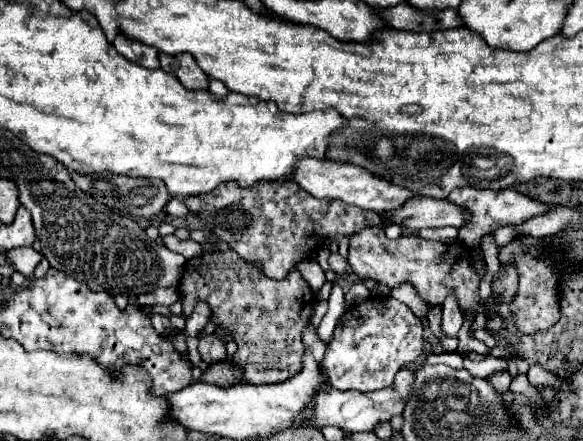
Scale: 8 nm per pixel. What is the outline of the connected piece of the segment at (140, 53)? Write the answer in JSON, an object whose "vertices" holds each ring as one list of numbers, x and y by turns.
{"vertices":[[116,37,114,41,114,47,120,55,124,55,128,61,132,63,138,63,146,69,160,69,160,61,158,61,158,51,148,47,148,45,142,45,138,41,126,41,124,37]]}

